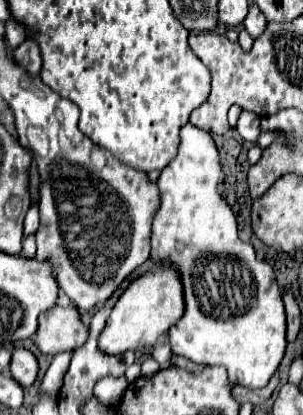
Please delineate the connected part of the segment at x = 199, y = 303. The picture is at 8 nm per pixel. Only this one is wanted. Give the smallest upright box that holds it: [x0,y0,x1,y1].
[151,123,287,389]

